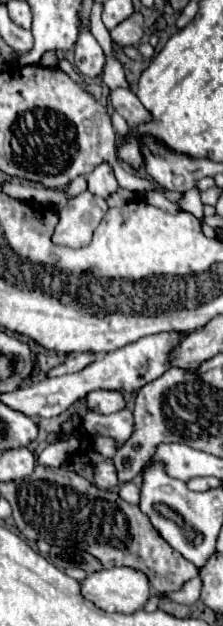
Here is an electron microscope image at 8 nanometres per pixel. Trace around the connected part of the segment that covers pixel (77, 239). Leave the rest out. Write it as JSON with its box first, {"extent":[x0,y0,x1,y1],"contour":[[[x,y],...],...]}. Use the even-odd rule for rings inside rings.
{"extent":[54,190,106,248],"contour":[[[88,190],[68,200],[68,204],[60,210],[60,222],[54,232],[54,242],[74,248],[88,246],[106,210],[106,200],[90,194]]]}

